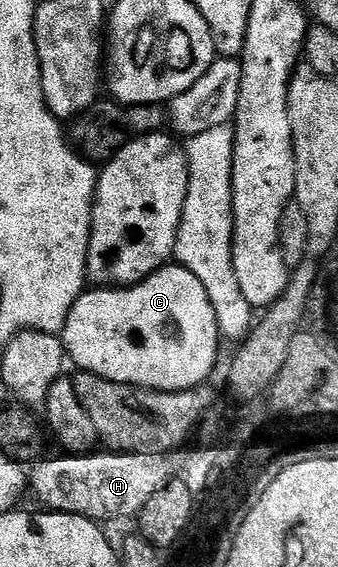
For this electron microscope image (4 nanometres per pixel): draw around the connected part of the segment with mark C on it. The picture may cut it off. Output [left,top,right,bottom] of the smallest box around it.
[60,264,220,392]

